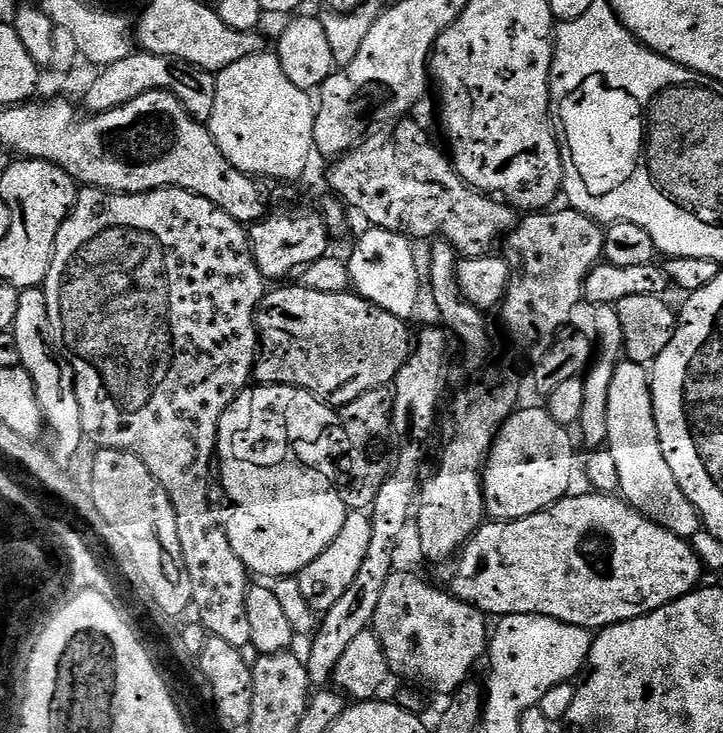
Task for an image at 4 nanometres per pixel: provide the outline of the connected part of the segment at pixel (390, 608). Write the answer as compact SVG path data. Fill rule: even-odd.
M394 570L386 580L381 601L375 611L372 631L382 642L389 671L416 684L426 686L440 694L450 696L469 679L469 672L476 660L487 653L490 640L487 615L473 604L457 600L449 591L436 588L424 580L417 571Z

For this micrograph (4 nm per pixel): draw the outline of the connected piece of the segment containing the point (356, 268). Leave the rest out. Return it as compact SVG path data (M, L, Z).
M369 227L368 232L360 236L360 241L352 248L352 253L346 256L348 266L348 278L355 295L363 300L369 300L374 306L394 314L399 320L407 321L408 316L416 312L416 299L420 296L420 284L422 288L422 272L416 269L416 252L412 249L413 241L403 236L400 232L391 232L385 228Z

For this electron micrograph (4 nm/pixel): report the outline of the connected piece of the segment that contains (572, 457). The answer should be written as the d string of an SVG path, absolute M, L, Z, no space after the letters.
M524 408L512 413L512 416L500 425L496 440L488 459L484 462L484 510L493 521L521 520L530 514L538 514L544 508L557 504L569 495L572 475L576 472L576 448L572 445L572 436L565 425L554 422L543 408Z

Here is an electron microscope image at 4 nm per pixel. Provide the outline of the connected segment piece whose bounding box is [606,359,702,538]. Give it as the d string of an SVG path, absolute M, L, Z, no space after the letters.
M625 359L615 372L609 392L608 441L606 448L612 453L620 482L619 495L633 504L655 524L661 524L679 536L691 538L701 531L702 521L690 498L678 486L666 454L662 454L662 442L658 438L658 426L652 405L652 377L649 369L633 360Z

